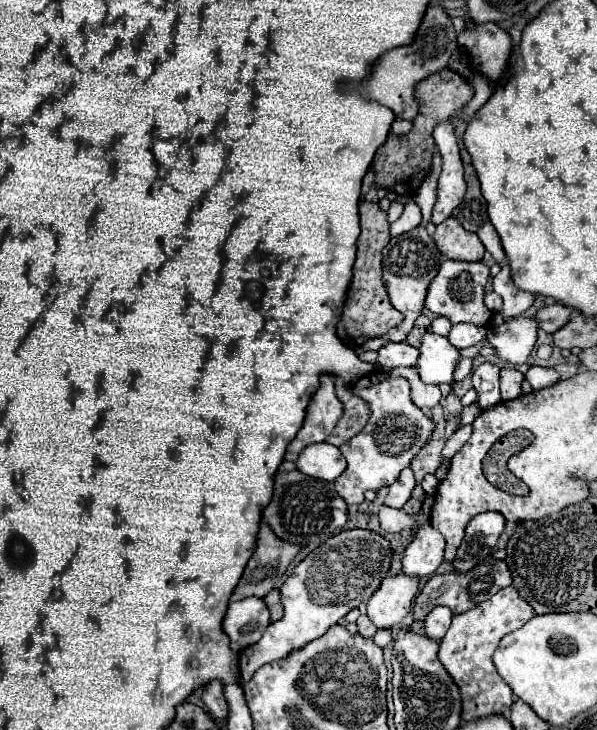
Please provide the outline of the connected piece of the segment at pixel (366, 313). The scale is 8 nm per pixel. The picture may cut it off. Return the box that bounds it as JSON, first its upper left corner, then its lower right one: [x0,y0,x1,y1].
[336,201,404,351]

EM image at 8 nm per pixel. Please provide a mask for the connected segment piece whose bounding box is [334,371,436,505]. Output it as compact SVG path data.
M372 371L352 385L352 393L366 401L370 417L358 435L338 447L348 461L348 467L334 483L334 489L348 505L358 505L364 501L366 489L378 491L380 487L388 487L396 481L400 471L406 469L428 443L436 431L436 423L414 407L410 401L410 383L404 377L390 377L384 371Z

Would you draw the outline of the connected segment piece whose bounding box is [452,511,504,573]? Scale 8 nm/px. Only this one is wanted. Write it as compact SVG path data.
M480 513L466 525L466 537L462 539L452 567L456 573L466 573L476 567L484 557L494 553L494 545L504 531L504 517L500 513Z

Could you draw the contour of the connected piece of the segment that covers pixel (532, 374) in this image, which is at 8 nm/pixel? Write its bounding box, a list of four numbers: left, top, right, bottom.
[525,366,559,391]

